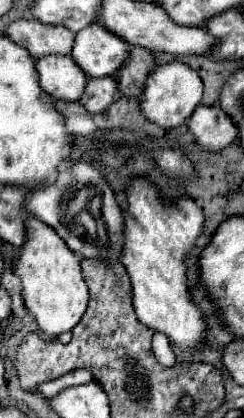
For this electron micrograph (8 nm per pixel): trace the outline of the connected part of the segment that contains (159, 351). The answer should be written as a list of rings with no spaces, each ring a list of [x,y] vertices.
[[[161,333],[153,335],[153,353],[161,365],[165,365],[165,367],[175,365],[175,355],[173,355],[173,349],[165,335],[161,335]]]

